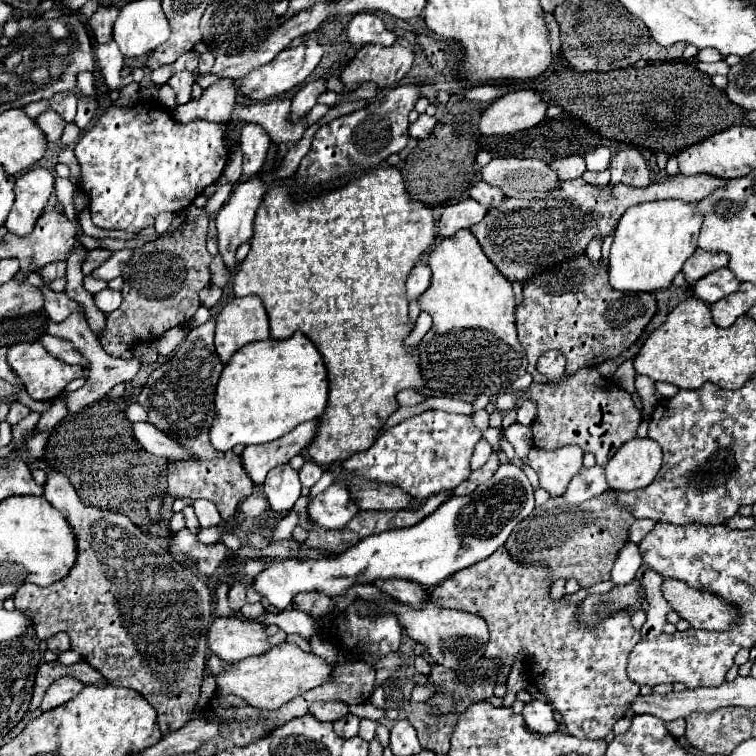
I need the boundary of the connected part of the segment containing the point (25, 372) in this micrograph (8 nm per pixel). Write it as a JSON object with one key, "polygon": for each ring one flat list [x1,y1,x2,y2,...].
{"polygon":[[17,343,17,345,9,347,7,359,9,359,11,369,23,381,27,393,37,401,53,401,53,399,57,399,65,391,69,381,73,381,77,377,83,377,83,369,79,365,69,365,69,363,61,361,61,359,51,357,39,343]]}

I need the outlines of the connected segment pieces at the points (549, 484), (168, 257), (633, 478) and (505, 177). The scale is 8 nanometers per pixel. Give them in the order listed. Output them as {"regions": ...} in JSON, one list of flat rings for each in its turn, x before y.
{"regions":[[[565,445,559,449,539,449,531,447,527,463,539,475,539,487,549,495,561,495,569,479,579,471,583,459,583,449,577,445]],[[189,205,187,219,189,225,181,233,163,235,135,249,135,255,123,269,123,303,107,315,107,325,101,337,101,345,109,355,121,357,121,353,135,341,155,341,167,329,187,325,201,307,199,291,211,283,209,263,213,259,205,247,207,217,199,207]],[[635,437,623,443,605,465,605,479,609,489,635,491,647,487,661,467,661,447,653,439]],[[493,157,481,167,481,177,489,185,499,187,507,197,535,199,559,187,557,175,539,159]]]}

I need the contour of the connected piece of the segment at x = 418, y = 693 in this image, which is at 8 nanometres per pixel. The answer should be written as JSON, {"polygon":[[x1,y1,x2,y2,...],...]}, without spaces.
{"polygon":[[416,684,412,691,410,701,413,703,425,702,433,695,433,693,435,693,435,687]]}

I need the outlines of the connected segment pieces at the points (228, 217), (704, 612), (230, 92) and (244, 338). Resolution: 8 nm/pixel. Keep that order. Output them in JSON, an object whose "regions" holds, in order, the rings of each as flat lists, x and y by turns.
{"regions":[[[259,175,247,179,245,183,237,183,233,195,215,217,219,253,229,269,235,269,237,247,249,241,253,235,253,219,263,193,265,185,261,183]],[[665,579,661,591,679,617,689,621,695,629,727,631,741,619,739,607,723,603,721,597,693,589,679,579]],[[223,79,223,83,213,83,213,87,203,89,203,95,199,99,191,99,185,105,179,105,171,115,175,115,177,121,189,123,191,119,207,119,217,123,227,123,231,109,235,105,235,93,231,79]],[[257,295,237,297,217,315,215,349,221,363,227,363,229,357,249,341,263,339,269,339,269,323,265,307]]]}

